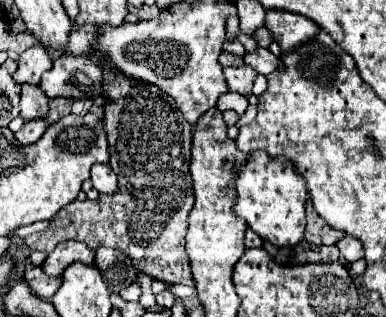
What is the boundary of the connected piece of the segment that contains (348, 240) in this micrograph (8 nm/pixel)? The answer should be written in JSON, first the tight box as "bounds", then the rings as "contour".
{"bounds":[336,235,364,263],"contour":[[[346,235],[336,247],[340,249],[342,259],[344,259],[346,263],[354,263],[354,261],[358,261],[358,259],[364,257],[364,247],[362,247],[360,239],[356,239],[354,235]]]}

